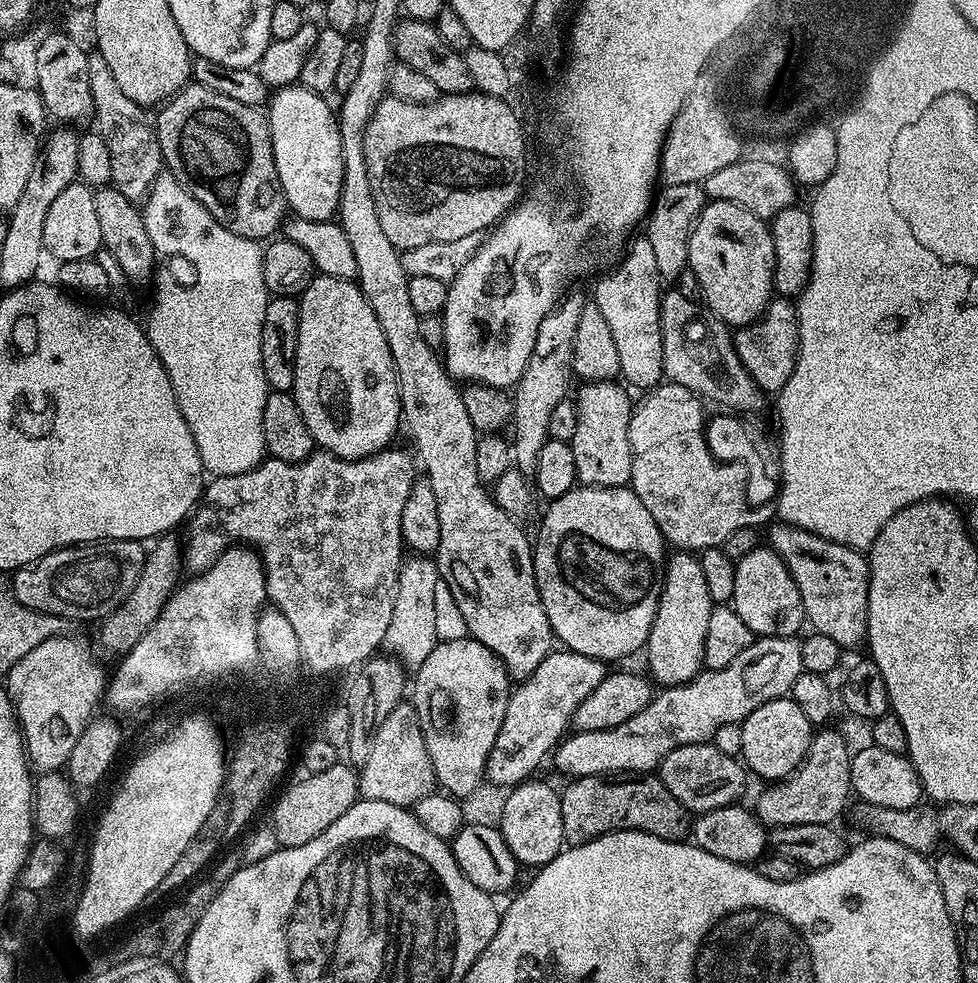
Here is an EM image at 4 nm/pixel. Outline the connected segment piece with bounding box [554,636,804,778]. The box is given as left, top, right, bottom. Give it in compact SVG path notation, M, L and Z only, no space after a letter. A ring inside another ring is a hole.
M761 636L753 639L752 644L746 646L746 650L742 650L742 654L734 658L734 662L730 662L730 666L713 672L702 670L686 684L661 687L653 695L651 702L638 714L634 714L634 718L622 722L622 726L593 732L573 731L565 735L554 749L556 768L560 772L565 772L568 778L655 773L659 769L662 758L666 758L670 750L678 750L678 746L709 743L713 734L718 730L718 726L740 724L750 714L754 714L758 706L771 700L785 699L803 671L800 640L796 636Z

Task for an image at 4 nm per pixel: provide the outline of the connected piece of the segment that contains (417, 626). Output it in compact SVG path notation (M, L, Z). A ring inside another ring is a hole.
M416 554L413 560L405 559L400 566L398 586L394 598L394 610L390 614L390 626L386 626L383 647L395 656L405 669L415 670L430 658L437 646L434 628L434 586L440 581L435 559Z

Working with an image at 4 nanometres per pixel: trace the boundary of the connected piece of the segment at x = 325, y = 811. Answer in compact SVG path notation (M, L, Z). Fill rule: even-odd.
M341 762L330 766L330 770L322 770L322 774L308 774L297 784L292 784L280 796L276 809L272 812L271 827L276 829L276 837L281 846L293 848L310 842L310 838L318 838L326 826L338 822L350 806L354 806L360 796L358 772L353 765Z

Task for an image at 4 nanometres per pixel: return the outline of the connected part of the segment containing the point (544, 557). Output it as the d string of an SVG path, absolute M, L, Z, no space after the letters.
M577 486L571 488L566 494L562 494L557 500L547 505L544 517L540 520L540 533L534 536L534 551L532 561L536 571L536 581L540 591L540 605L544 607L546 618L552 627L552 635L557 641L560 640L565 649L570 652L577 652L583 656L589 656L591 660L620 660L623 656L632 656L636 651L643 649L648 642L648 635L654 622L656 605L660 602L660 585L666 571L666 541L664 535L658 530L658 522L650 518L650 510L642 506L642 498L634 494L631 487L623 488L590 488Z

